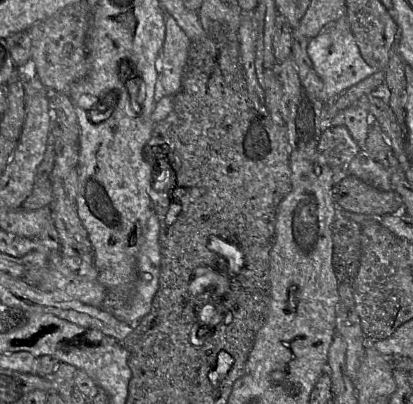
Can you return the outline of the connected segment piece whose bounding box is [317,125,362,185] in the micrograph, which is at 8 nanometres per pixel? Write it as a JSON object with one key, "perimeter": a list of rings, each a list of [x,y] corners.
{"perimeter":[[[330,126],[322,131],[317,151],[332,169],[334,185],[350,174],[349,165],[361,149],[345,126]]]}

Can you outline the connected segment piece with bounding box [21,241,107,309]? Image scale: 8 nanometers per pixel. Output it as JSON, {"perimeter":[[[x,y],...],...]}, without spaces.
{"perimeter":[[[36,241],[36,248],[23,256],[21,261],[26,270],[22,279],[37,290],[61,291],[74,300],[102,309],[107,291],[98,280],[93,253],[84,254],[82,257],[63,258],[60,251],[50,252]]]}

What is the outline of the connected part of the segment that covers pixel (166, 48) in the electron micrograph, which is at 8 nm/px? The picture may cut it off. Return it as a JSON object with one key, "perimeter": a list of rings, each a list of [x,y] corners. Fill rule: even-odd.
{"perimeter":[[[169,15],[165,18],[165,39],[159,56],[158,97],[174,97],[182,79],[191,40]]]}

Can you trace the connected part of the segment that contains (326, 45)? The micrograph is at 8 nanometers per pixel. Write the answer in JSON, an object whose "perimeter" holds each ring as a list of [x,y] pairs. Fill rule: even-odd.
{"perimeter":[[[345,16],[325,25],[317,36],[309,39],[307,51],[316,73],[324,84],[324,90],[320,94],[323,103],[377,71],[363,59],[348,18]]]}

